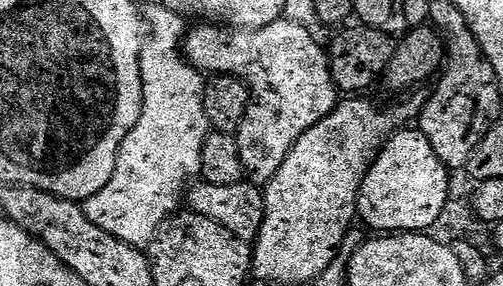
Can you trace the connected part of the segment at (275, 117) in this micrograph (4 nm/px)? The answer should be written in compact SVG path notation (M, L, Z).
M270 21L264 27L255 27L253 29L223 29L218 25L198 25L194 32L186 39L186 51L189 62L193 64L199 71L203 73L213 73L218 77L233 77L241 81L248 88L249 99L246 104L246 112L236 128L236 154L241 170L248 174L249 182L255 185L265 185L269 183L271 177L276 173L279 164L282 163L284 157L292 149L292 145L301 135L308 129L312 129L312 125L316 125L316 121L320 121L328 113L332 113L340 102L340 92L334 85L333 79L330 78L330 64L328 55L325 50L322 51L313 43L312 40L306 39L306 31L302 27L297 27L294 23L284 23L285 21Z

